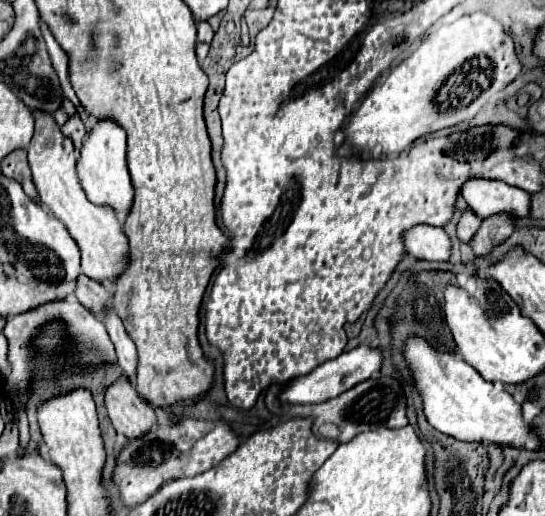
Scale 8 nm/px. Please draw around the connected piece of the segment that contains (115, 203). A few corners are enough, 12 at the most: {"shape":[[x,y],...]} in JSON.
{"shape":[[97,121],[77,173],[89,201],[129,215],[125,131]]}

